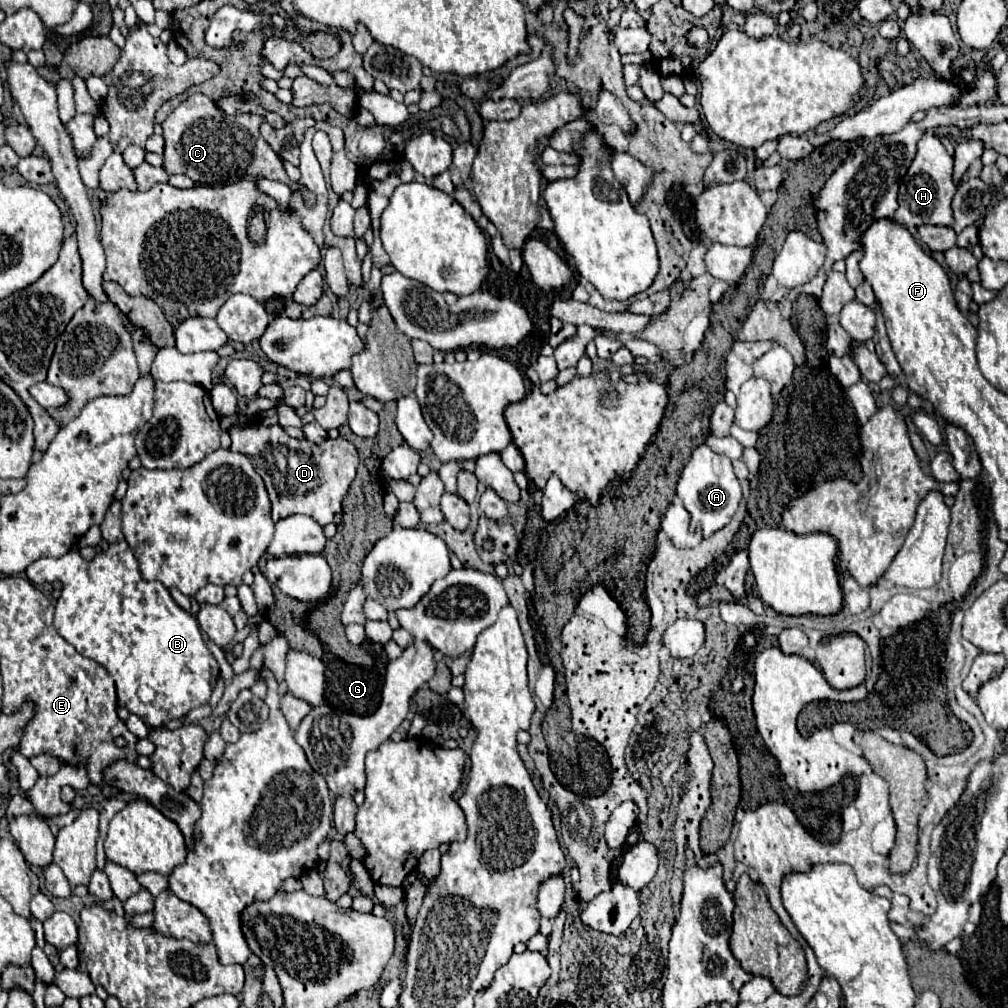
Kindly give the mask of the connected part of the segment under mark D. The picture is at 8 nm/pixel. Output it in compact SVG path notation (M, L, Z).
M259 419L251 423L255 425L229 429L233 441L231 451L239 451L251 459L255 471L263 477L273 503L273 521L303 513L313 517L321 526L331 523L333 517L341 513L341 499L356 477L359 455L355 445L345 437L327 439L317 445L289 437L281 425L267 427L261 425Z

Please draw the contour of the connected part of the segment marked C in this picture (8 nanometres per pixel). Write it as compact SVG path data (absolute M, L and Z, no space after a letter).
M195 93L177 105L163 121L163 169L169 175L183 173L201 185L227 185L227 181L237 181L241 177L269 177L299 191L299 183L287 177L279 155L259 135L261 123L263 117L259 115L229 117L213 103L213 99Z

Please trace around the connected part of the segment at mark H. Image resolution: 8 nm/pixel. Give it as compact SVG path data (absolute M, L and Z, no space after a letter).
M927 131L917 143L917 155L905 173L899 187L899 209L893 219L905 227L921 227L921 225L953 225L951 199L955 195L953 183L953 157L947 153L943 143Z

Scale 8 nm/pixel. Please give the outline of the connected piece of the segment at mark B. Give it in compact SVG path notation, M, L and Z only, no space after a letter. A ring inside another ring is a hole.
M125 539L119 543L111 543L93 561L85 561L77 551L69 551L59 559L39 559L27 567L26 576L34 584L45 581L63 583L53 619L57 633L65 641L69 641L81 655L97 661L107 669L107 673L115 681L119 705L125 705L131 713L139 715L149 727L161 727L171 719L181 719L191 709L209 703L211 691L217 685L219 665L203 641L197 619L173 601L169 589L163 587L163 583L145 581L139 575L139 561L135 559ZM140 689L153 689L153 701L143 703L140 697L144 692Z

